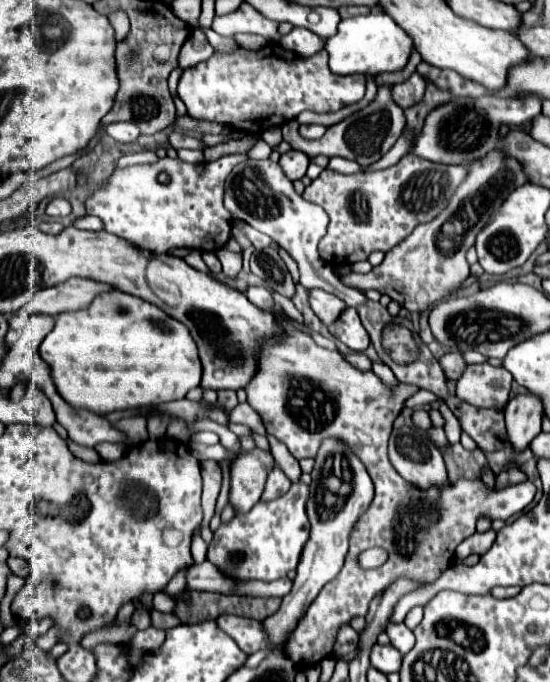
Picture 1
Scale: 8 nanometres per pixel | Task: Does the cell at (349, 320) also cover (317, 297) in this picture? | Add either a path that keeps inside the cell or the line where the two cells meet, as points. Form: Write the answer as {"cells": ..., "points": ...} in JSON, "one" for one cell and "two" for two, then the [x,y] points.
{"cells":"two","points":[[328,327],[338,318],[338,315],[341,315],[348,307]]}

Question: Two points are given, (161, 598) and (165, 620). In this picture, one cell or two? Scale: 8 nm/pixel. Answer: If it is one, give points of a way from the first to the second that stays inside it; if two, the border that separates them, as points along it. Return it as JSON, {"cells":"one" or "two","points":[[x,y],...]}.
{"cells":"two","points":[[151,608],[162,613],[174,612]]}

